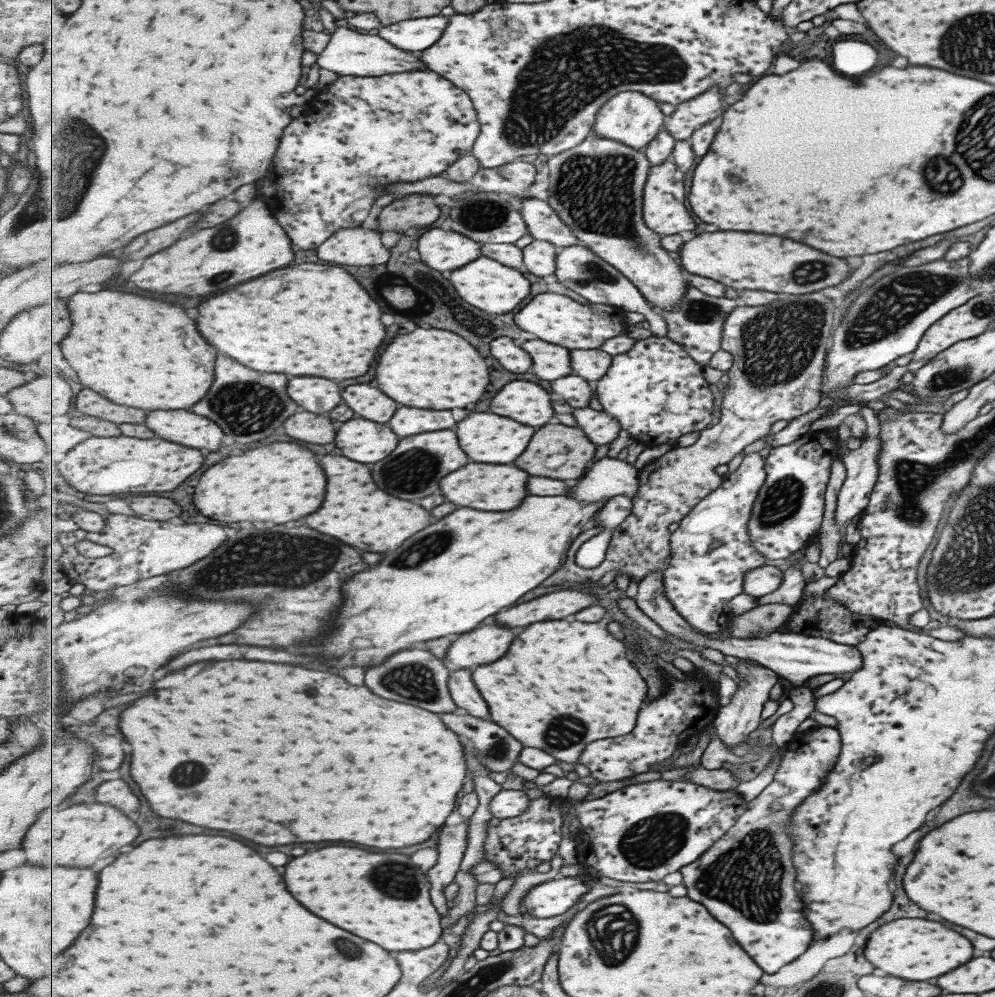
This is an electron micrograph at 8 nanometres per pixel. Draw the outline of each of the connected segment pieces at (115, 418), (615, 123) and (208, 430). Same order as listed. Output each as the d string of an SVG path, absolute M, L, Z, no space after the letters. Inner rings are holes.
M79 386L76 408L78 414L111 420L117 424L141 424L145 422L145 416L149 414L145 410L115 404L93 390L85 390L85 386Z
M626 91L611 98L597 113L593 134L609 138L609 140L617 140L621 144L641 150L655 141L664 130L667 124L666 118L660 104L655 99L639 92Z
M163 410L151 412L147 426L155 430L161 438L199 450L217 452L223 442L223 428L213 420L187 410Z

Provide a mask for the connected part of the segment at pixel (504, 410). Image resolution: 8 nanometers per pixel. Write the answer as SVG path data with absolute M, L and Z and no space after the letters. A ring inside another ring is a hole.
M517 380L505 386L495 396L491 412L529 426L547 426L551 418L555 418L551 394L543 386L527 380Z

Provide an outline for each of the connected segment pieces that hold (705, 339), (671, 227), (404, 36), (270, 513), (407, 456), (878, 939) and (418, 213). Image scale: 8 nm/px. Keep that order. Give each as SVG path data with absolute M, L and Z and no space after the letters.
M690 273L690 275L688 293L685 294L684 300L676 310L669 312L669 310L657 308L657 306L653 306L653 309L659 311L665 317L665 321L669 323L667 337L684 346L701 365L709 366L713 356L722 349L723 330L725 330L725 322L727 322L729 314L741 304L738 299L724 297L725 285L723 283L699 274Z
M673 158L663 164L653 165L644 190L644 219L649 228L662 235L673 235L685 230L695 230L697 220L687 208L687 188L681 180L677 180L680 167Z
M442 15L407 19L391 26L382 27L380 34L401 49L423 51L437 44L449 26L449 17Z
M277 442L259 450L249 450L243 456L225 458L221 464L209 468L197 486L195 504L203 514L225 522L263 520L285 524L317 512L325 496L327 476L319 466L317 454L301 444Z
M439 430L403 438L401 446L397 446L385 462L373 466L373 476L377 478L377 486L381 486L381 490L389 490L389 494L403 500L417 500L429 494L439 494L441 480L467 464L469 456L461 450L457 434L453 430Z
M899 918L873 930L867 938L863 954L867 962L871 962L875 968L881 968L889 976L903 980L929 980L971 960L973 948L967 938L937 922L921 918Z
M411 194L396 198L391 204L385 206L378 216L378 226L375 230L385 232L403 233L409 228L429 226L439 220L441 208L435 202L435 195Z

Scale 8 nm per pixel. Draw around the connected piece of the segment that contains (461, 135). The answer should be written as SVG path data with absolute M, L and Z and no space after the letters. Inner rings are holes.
M418 71L417 73L387 74L379 77L340 76L332 84L323 87L314 97L313 112L293 118L289 130L285 132L285 138L277 150L273 164L263 178L254 183L255 192L261 201L270 206L281 226L288 231L293 244L303 250L317 250L333 233L344 228L360 227L361 222L369 216L369 210L373 202L378 198L380 191L389 188L389 185L397 181L423 181L427 177L441 175L457 162L463 155L472 152L477 138L482 132L482 125L477 115L477 109L472 99L455 83L450 82L443 75L434 71Z

